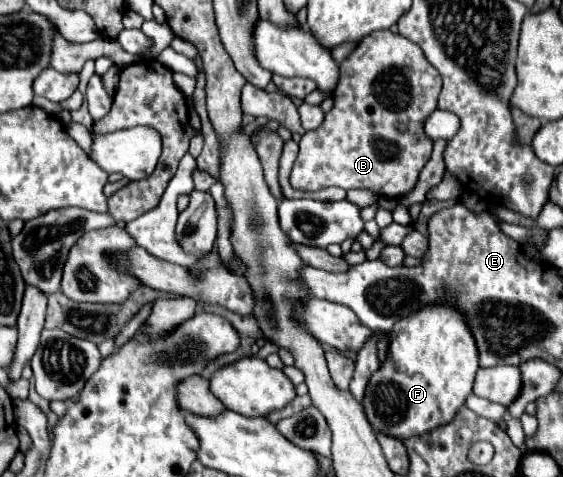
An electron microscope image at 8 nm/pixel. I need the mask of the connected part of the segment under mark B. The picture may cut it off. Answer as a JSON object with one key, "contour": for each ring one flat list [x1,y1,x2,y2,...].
{"contour":[[373,32,373,36,361,40,355,50,339,64,341,78,333,90,335,106,325,114,323,124,317,130,305,132,299,142,299,156,291,170,291,186,297,190,321,190,327,186,339,186,343,190,365,188,377,196,399,200,419,180,419,174,431,158,433,140,425,134,423,124,437,108,441,92,439,72,425,60,417,44,401,38,399,34]]}

